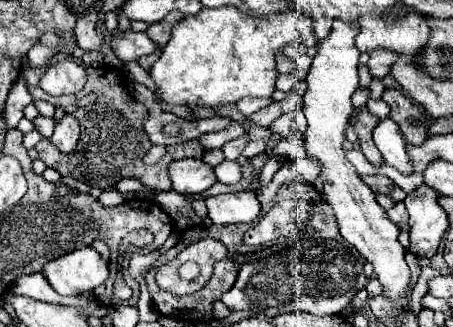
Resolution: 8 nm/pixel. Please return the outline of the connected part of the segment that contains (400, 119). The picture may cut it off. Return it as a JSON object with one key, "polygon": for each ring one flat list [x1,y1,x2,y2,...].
{"polygon":[[386,89,382,95,382,101,388,103,388,107,390,107,388,117,400,125,400,131,404,133,406,141,410,145,424,143,424,139,428,137,424,111,420,111,420,107,416,107,416,103,412,103,408,97,404,97,400,89]]}

